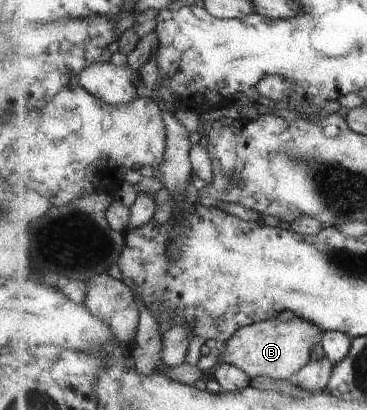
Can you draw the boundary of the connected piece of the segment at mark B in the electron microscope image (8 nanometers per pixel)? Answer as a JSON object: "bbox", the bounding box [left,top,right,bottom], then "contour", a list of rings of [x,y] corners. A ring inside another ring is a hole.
{"bbox":[218,315,325,380],"contour":[[[296,315],[286,322],[276,318],[256,322],[240,328],[230,340],[225,341],[218,363],[223,361],[224,364],[238,366],[252,379],[266,376],[275,380],[289,380],[312,360],[312,348],[322,341],[325,333],[314,322]]]}

